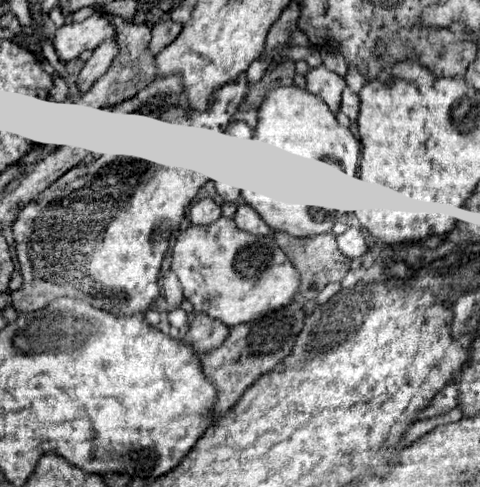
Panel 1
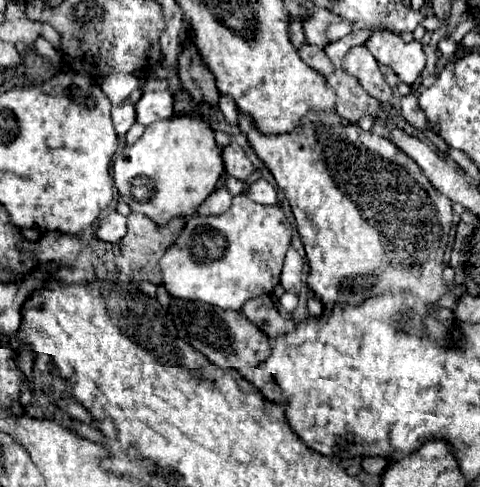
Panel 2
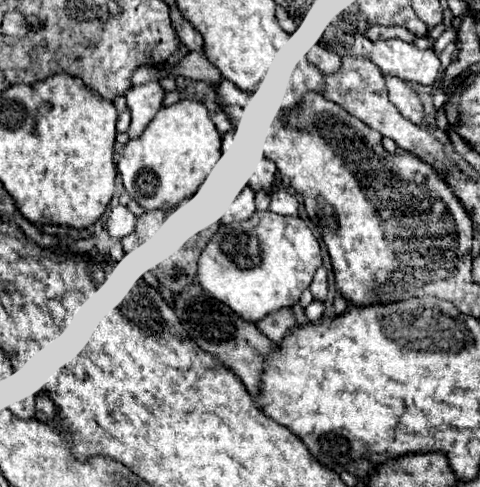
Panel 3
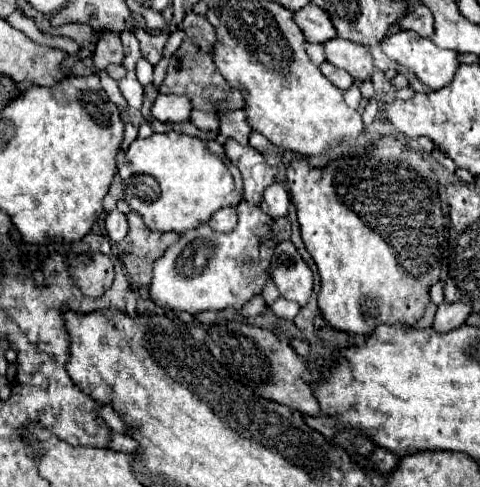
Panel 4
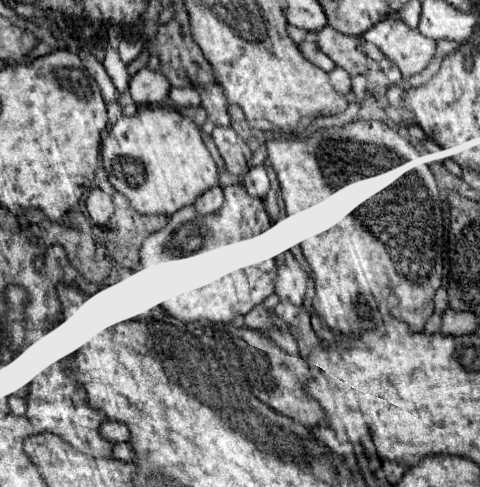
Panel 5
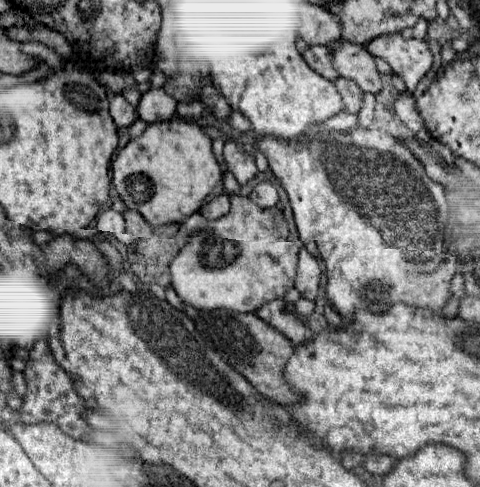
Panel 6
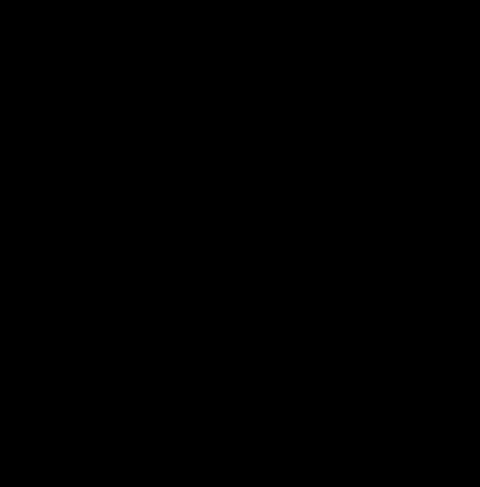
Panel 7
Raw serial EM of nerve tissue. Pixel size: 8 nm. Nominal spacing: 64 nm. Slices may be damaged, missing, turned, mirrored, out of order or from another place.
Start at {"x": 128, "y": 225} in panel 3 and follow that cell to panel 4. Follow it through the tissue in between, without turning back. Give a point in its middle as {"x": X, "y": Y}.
{"x": 116, "y": 224}

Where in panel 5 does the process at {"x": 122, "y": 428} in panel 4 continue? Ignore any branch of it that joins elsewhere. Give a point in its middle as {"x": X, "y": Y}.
{"x": 116, "y": 433}

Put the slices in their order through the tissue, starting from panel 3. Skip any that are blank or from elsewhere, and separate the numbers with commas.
3, 1, 2, 6, 5, 4

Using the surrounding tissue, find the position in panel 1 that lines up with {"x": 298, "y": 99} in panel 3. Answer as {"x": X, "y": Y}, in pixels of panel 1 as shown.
{"x": 194, "y": 70}

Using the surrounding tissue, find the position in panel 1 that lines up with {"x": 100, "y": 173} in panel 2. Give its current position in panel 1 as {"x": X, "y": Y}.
{"x": 373, "y": 161}

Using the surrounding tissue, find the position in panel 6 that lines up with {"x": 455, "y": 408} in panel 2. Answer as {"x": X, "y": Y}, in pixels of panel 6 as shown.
{"x": 472, "y": 410}

